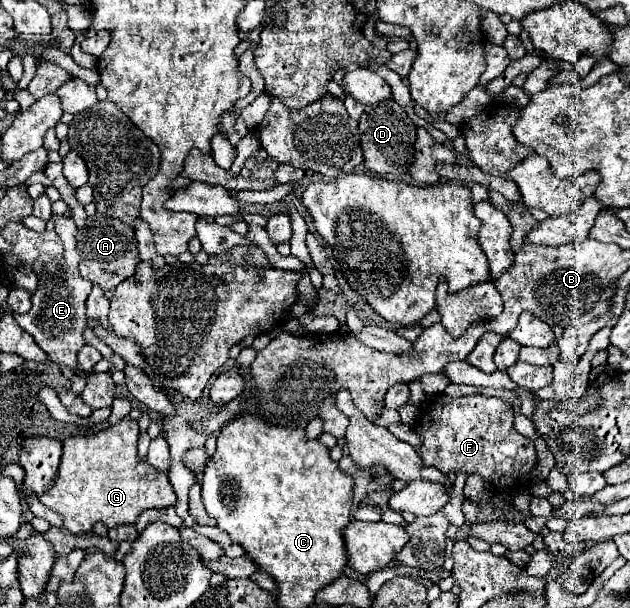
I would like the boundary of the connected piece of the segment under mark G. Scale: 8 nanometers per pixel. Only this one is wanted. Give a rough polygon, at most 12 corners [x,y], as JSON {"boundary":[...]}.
{"boundary":[[129,416],[65,438],[39,500],[69,532],[175,504]]}

